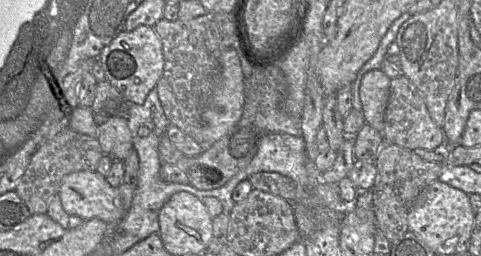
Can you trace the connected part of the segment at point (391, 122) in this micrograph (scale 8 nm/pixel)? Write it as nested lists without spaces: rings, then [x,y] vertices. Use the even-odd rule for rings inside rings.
[[[403,74],[391,79],[383,137],[384,140],[409,150],[418,148],[435,150],[441,144],[446,143],[443,128],[432,120],[422,94]]]

